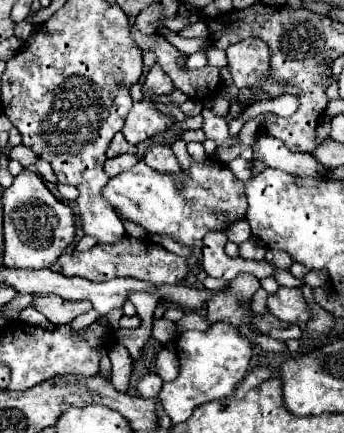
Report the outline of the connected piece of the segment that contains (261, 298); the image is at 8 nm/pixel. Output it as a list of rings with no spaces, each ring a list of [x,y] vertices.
[[[259,289],[259,293],[253,295],[251,309],[255,311],[255,315],[267,315],[269,313],[269,309],[267,309],[267,291],[265,289]]]

